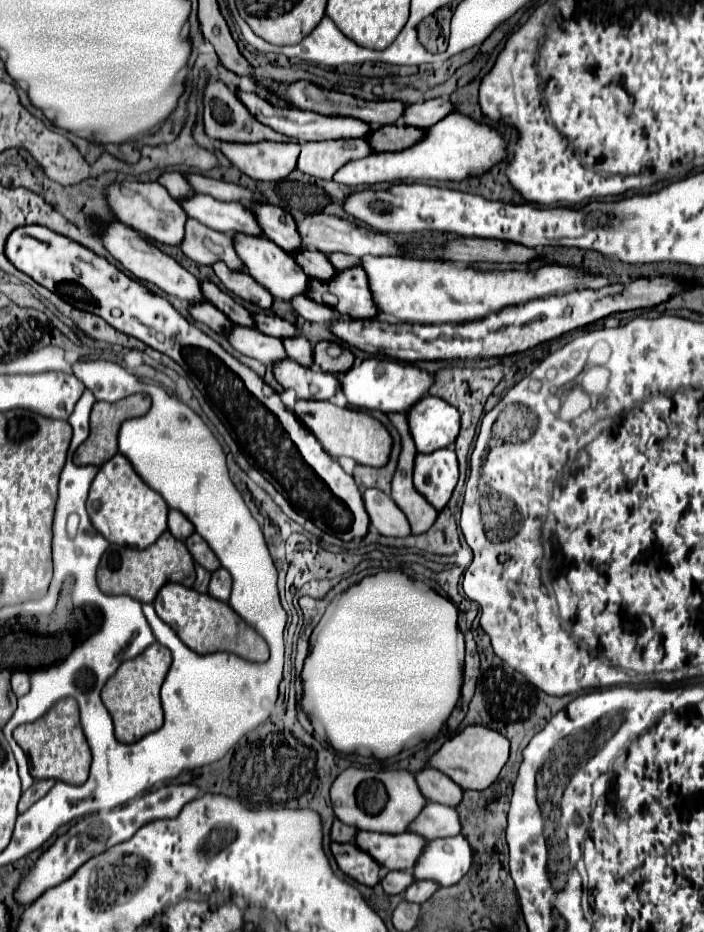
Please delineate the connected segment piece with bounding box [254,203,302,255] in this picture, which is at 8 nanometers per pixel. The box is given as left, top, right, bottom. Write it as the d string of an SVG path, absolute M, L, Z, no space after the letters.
M258 203L254 209L256 217L260 217L260 227L270 241L274 241L290 255L302 249L302 237L298 233L294 217L288 211L270 203Z

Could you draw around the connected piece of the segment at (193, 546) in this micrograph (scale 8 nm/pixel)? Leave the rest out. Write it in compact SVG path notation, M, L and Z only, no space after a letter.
M194 533L192 537L188 537L186 545L188 545L188 551L192 553L194 561L198 561L198 563L200 563L202 567L206 567L208 571L216 571L216 569L220 567L220 561L216 559L216 555L214 555L212 549L208 547L208 543L206 543L198 533Z

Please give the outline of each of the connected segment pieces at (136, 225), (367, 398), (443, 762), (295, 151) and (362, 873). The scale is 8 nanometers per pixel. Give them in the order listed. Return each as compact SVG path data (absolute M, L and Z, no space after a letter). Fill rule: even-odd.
M124 181L120 185L112 185L108 189L108 201L112 201L112 209L116 209L116 217L124 225L140 231L142 235L152 237L164 245L180 245L184 239L184 225L186 225L186 211L182 205L160 185L160 183L138 183L138 181Z
M370 357L354 365L348 373L344 373L340 377L340 383L342 383L342 393L348 397L348 403L352 407L394 413L394 411L408 411L412 405L416 405L416 401L420 401L430 391L434 379L430 373L426 373L416 365ZM376 367L384 367L384 375L376 375Z
M470 725L440 747L440 751L430 759L430 767L446 773L452 781L460 783L462 789L482 791L496 781L508 757L510 757L510 741L504 735L482 725Z
M262 141L260 145L220 145L220 151L244 175L256 181L282 181L294 169L300 155L300 145L274 145Z
M332 843L332 853L340 865L340 869L356 879L362 885L374 887L380 883L380 863L372 859L368 853L364 853L354 843Z

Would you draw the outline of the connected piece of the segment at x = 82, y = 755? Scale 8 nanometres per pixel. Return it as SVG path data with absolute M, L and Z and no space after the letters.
M76 699L58 701L44 717L34 723L26 723L14 729L16 743L24 749L30 759L30 773L34 779L58 779L68 785L82 785L90 771L90 747L84 745L84 733L80 727Z

